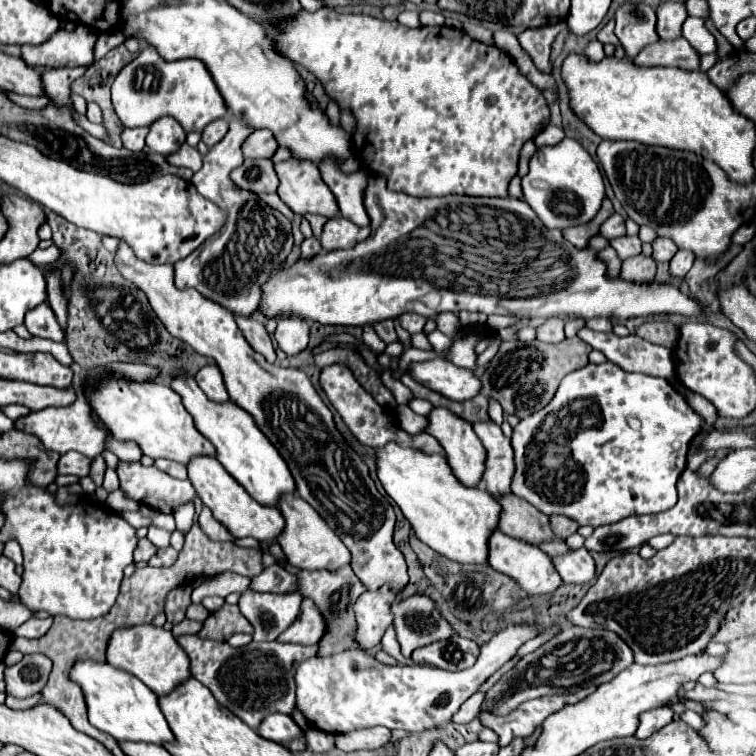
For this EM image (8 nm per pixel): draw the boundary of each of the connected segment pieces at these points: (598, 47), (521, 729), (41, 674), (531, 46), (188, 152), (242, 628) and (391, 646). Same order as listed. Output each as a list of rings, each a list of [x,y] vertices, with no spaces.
[[[591,41],[591,43],[587,45],[587,49],[585,49],[585,57],[587,57],[589,61],[593,61],[593,63],[599,63],[599,61],[605,57],[603,45],[601,45],[599,41]]]
[[[571,693],[565,695],[547,695],[533,701],[523,703],[519,709],[515,709],[509,715],[493,715],[493,713],[481,713],[483,725],[493,729],[499,735],[499,745],[507,745],[513,737],[525,737],[539,727],[547,715],[559,711],[567,703],[571,703]]]
[[[43,653],[25,655],[17,665],[5,669],[7,693],[15,697],[31,697],[41,693],[49,679],[51,665],[53,663]]]
[[[557,23],[553,27],[539,27],[539,29],[525,29],[517,35],[521,47],[531,55],[535,65],[543,73],[551,73],[551,61],[549,61],[549,49],[553,39],[557,37],[559,31],[563,31],[567,25]]]
[[[183,143],[179,151],[175,151],[173,155],[169,155],[167,161],[169,161],[171,165],[187,167],[187,169],[191,169],[191,171],[199,171],[199,169],[201,169],[201,153],[199,153],[195,147],[189,147],[187,143]]]
[[[223,605],[221,609],[213,611],[205,621],[201,631],[197,633],[201,639],[213,641],[227,641],[235,633],[253,633],[251,623],[239,613],[237,605]]]
[[[391,625],[385,634],[383,635],[381,639],[381,645],[382,649],[390,654],[392,657],[394,657],[399,664],[402,665],[415,665],[415,662],[409,658],[403,657],[401,650],[400,650],[400,645],[398,644],[398,641],[396,639],[396,632],[394,627]]]

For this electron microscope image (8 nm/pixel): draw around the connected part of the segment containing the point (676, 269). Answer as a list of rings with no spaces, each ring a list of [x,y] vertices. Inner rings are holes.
[[[679,249],[679,253],[671,259],[671,273],[675,275],[675,277],[685,277],[685,273],[693,267],[693,261],[695,261],[695,257],[693,257],[693,253],[689,253],[689,251],[685,251],[685,249]]]

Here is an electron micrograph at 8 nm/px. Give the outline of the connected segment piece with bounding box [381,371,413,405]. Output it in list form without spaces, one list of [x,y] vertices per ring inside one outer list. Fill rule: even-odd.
[[[385,371],[381,377],[383,377],[383,383],[393,391],[397,405],[407,405],[413,399],[413,391],[409,387],[406,387],[400,380],[393,379],[391,373]]]

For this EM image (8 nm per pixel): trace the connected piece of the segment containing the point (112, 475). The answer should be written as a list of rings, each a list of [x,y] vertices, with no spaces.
[[[107,468],[104,475],[102,487],[111,493],[119,488],[119,478],[114,469]]]

